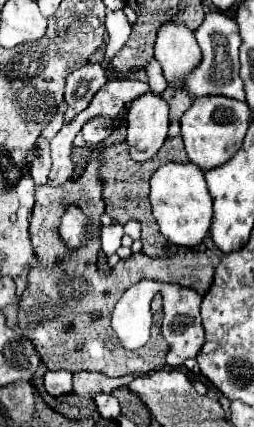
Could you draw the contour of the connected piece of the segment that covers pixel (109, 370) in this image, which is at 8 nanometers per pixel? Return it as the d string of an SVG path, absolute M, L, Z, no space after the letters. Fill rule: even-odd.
M98 150L94 152L92 162L78 180L68 180L62 186L36 186L36 206L30 218L30 238L34 246L36 260L28 268L28 284L22 292L18 304L18 328L26 338L32 340L36 350L42 356L42 362L48 370L70 370L74 372L100 372L106 376L124 376L124 374L144 374L160 370L166 366L168 344L160 332L162 322L162 304L158 304L158 314L150 342L142 350L126 350L110 326L112 310L122 296L122 292L142 278L152 278L158 282L184 284L186 288L196 290L204 296L212 284L214 268L210 258L204 252L190 248L180 248L174 256L148 258L144 254L132 254L132 266L114 266L110 274L102 274L98 266L92 266L92 246L84 246L70 254L66 246L58 244L58 214L62 206L76 204L86 210L94 220L104 212L102 202L102 184L98 178L100 162L96 160ZM66 324L74 324L72 330L64 330ZM82 346L82 348L80 348Z

